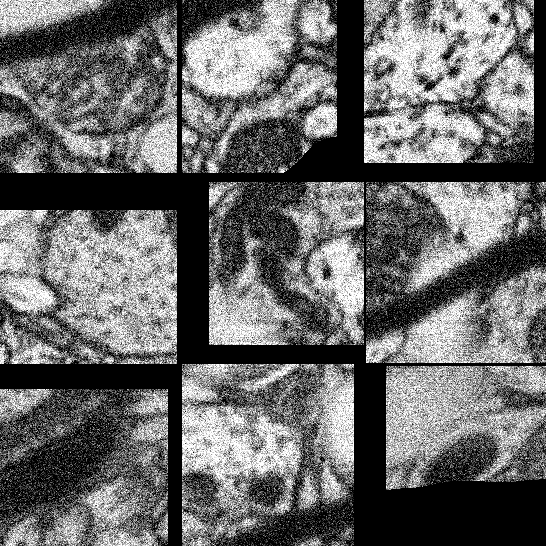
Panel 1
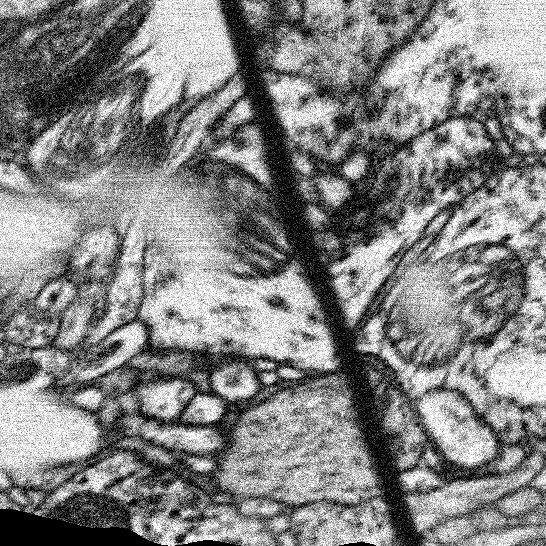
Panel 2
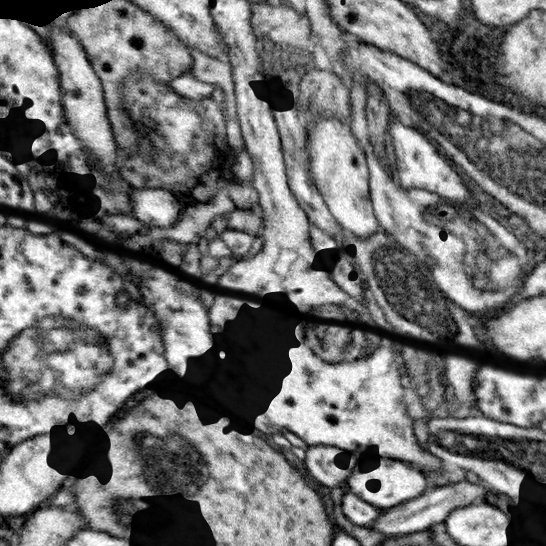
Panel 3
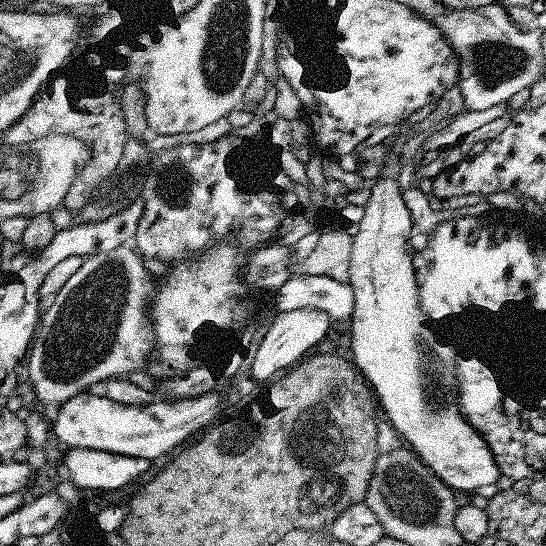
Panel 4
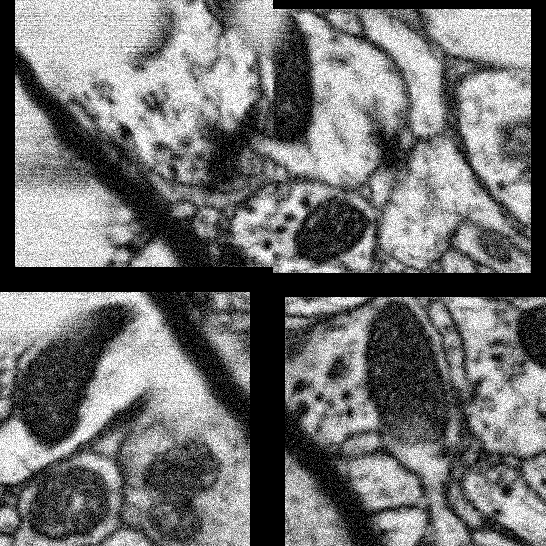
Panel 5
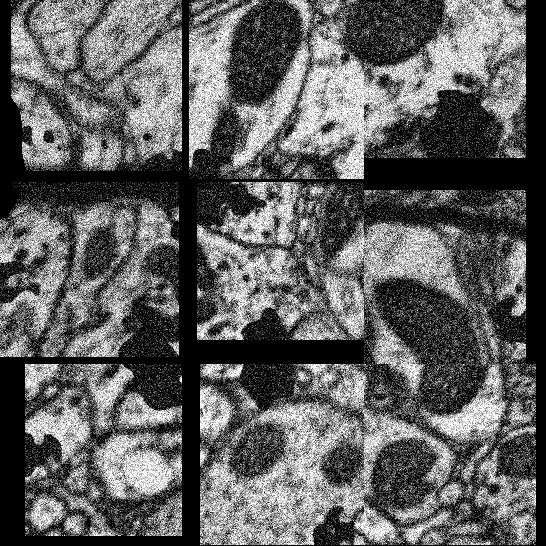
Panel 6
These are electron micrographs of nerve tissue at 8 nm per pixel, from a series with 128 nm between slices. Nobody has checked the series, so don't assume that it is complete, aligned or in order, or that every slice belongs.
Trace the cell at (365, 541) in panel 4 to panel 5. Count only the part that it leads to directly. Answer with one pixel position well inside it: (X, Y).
(128, 544)

